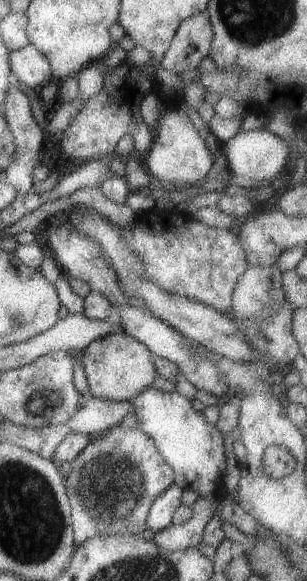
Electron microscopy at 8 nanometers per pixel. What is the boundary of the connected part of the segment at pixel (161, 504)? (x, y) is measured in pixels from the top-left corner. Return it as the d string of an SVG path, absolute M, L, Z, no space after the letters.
M173 482L160 495L157 495L150 504L146 521L144 522L145 528L153 533L165 528L165 525L171 522L173 511L180 503L180 494L181 488Z

